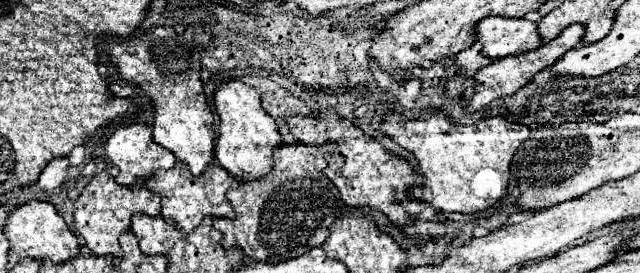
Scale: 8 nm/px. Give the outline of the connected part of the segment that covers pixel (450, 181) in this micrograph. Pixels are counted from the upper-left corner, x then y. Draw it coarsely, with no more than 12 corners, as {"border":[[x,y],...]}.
{"border":[[387,114],[419,162],[411,198],[483,212],[507,194],[527,126]]}

